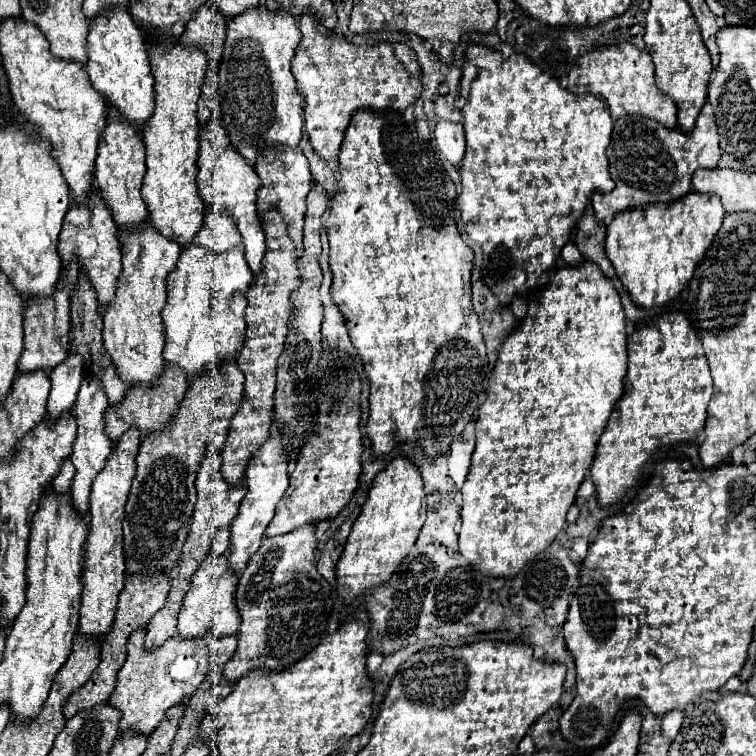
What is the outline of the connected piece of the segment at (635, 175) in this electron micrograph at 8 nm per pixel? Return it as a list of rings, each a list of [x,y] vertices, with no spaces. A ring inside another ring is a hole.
[[[701,113],[693,131],[683,133],[681,129],[665,127],[645,115],[627,115],[615,121],[611,143],[607,147],[609,173],[615,181],[615,189],[609,193],[593,191],[591,205],[595,217],[605,223],[619,211],[639,207],[647,203],[667,203],[681,199],[691,191],[691,175],[695,169],[711,169],[721,159],[719,133],[713,115]]]

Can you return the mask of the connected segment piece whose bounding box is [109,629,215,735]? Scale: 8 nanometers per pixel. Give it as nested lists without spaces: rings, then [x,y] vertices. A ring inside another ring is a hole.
[[[135,629],[127,641],[127,659],[117,673],[115,691],[109,699],[109,703],[123,713],[119,731],[135,729],[143,735],[151,735],[153,729],[163,721],[169,707],[195,693],[209,669],[209,643],[213,637],[215,635],[211,631],[193,639],[181,639],[179,635],[173,635],[165,641],[165,645],[149,651],[143,645],[145,629]]]

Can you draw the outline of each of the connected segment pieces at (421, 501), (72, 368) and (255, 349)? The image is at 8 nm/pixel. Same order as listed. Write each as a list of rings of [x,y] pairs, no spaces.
[[[395,457],[371,483],[371,489],[367,491],[367,499],[361,507],[359,517],[355,519],[351,533],[345,543],[345,551],[337,563],[337,593],[343,601],[353,601],[363,591],[371,591],[371,587],[379,587],[383,579],[389,579],[395,567],[403,561],[407,551],[411,551],[423,523],[425,523],[425,491],[423,491],[423,479],[419,467],[407,459],[407,457]]]
[[[69,353],[59,367],[53,367],[49,373],[51,391],[47,399],[47,411],[51,419],[59,419],[63,411],[71,411],[75,405],[77,391],[85,379],[83,359],[75,353]]]
[[[271,209],[263,217],[263,229],[265,229],[265,255],[263,255],[263,269],[259,275],[255,275],[249,291],[247,291],[247,309],[245,309],[245,343],[243,349],[237,355],[239,369],[245,375],[243,385],[243,401],[239,403],[231,425],[229,435],[223,447],[223,467],[221,473],[227,483],[237,485],[243,481],[245,467],[251,459],[251,455],[263,445],[263,441],[269,435],[269,425],[273,417],[273,391],[275,391],[275,373],[277,373],[277,359],[283,353],[283,341],[289,331],[289,297],[299,285],[301,273],[299,273],[299,259],[295,255],[295,243],[291,241],[287,233],[287,225],[283,223],[283,217],[279,211]]]

